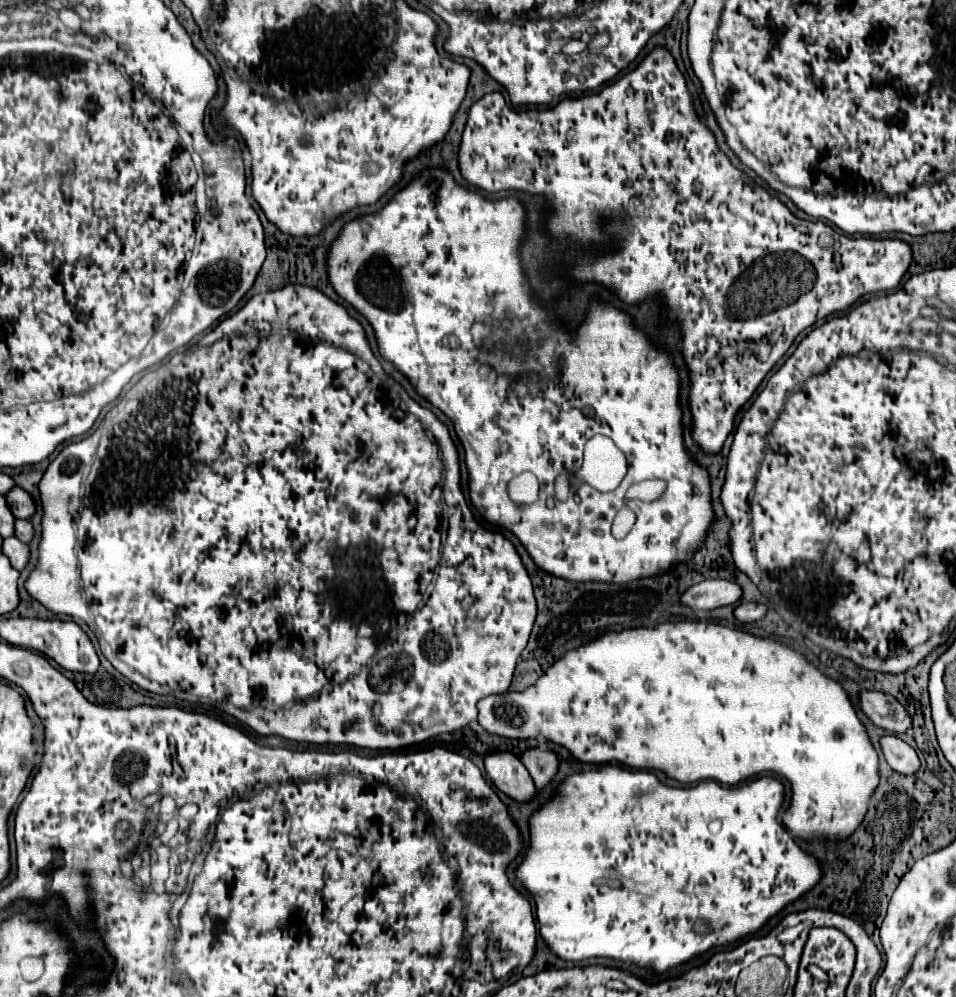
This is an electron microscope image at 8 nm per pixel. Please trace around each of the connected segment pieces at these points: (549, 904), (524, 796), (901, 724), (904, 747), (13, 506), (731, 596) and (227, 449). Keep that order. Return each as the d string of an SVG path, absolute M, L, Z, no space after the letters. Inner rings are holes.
M606 763L598 769L578 771L568 775L558 787L554 797L530 815L530 843L524 849L522 863L514 869L516 879L536 901L536 915L540 923L540 937L548 949L564 961L580 963L584 959L614 959L620 963L634 963L640 969L652 969L662 975L674 967L690 963L692 959L708 953L714 947L728 947L746 935L758 933L774 915L784 907L798 901L806 891L822 881L822 865L812 853L802 849L788 829L780 823L778 811L784 803L784 785L780 779L766 775L742 785L720 785L716 781L702 781L696 787L674 789L658 781L652 771L626 769L620 763Z
M490 751L484 755L484 767L492 783L508 797L516 801L528 801L534 797L534 781L518 755L510 751Z
M862 689L858 695L862 713L878 727L890 733L906 733L912 727L912 719L906 709L892 697L880 691Z
M882 735L880 737L880 749L882 749L888 765L894 771L906 773L906 775L912 775L918 771L920 761L918 761L916 751L908 743L898 739L896 735Z
M18 485L12 487L12 491L8 491L6 501L8 501L10 511L14 513L14 517L20 517L20 519L30 519L34 509L36 509L32 497L22 487L18 487Z
M708 579L684 591L680 597L680 603L696 611L710 611L716 607L736 603L740 595L742 595L742 589L736 583L724 581L724 579Z
M286 285L278 291L268 291L268 293L260 293L260 295L250 297L244 307L240 307L236 313L226 317L216 329L212 329L198 343L194 343L188 349L186 355L182 355L182 357L176 355L174 359L166 361L164 365L148 371L136 385L132 385L126 391L124 399L120 403L116 403L104 415L104 419L100 421L100 425L96 429L100 435L92 433L90 437L82 439L80 443L66 445L58 453L58 457L48 465L46 473L42 475L42 481L38 483L42 511L44 511L44 515L42 515L42 537L40 537L40 545L38 545L38 561L36 561L32 573L28 575L26 583L24 583L30 597L40 601L52 613L70 615L74 619L84 621L95 634L104 657L114 665L114 669L120 671L124 677L128 677L141 689L160 695L173 695L179 700L186 700L188 697L210 699L214 703L220 703L222 709L226 709L227 705L229 711L227 714L236 717L238 721L242 721L246 725L250 725L260 735L278 735L278 737L298 741L298 743L318 743L318 745L320 743L334 743L334 745L356 745L356 747L368 747L368 749L400 749L400 747L406 747L406 745L412 745L412 743L422 743L422 741L426 741L434 735L440 735L440 733L458 731L458 729L466 727L470 721L474 721L476 715L478 715L476 703L482 697L488 697L488 695L494 695L494 693L506 693L510 683L512 683L514 667L516 667L516 663L518 663L518 659L520 659L520 655L522 655L522 651L528 643L528 637L530 637L530 631L532 631L532 625L534 625L534 619L536 619L536 599L534 599L532 581L530 581L530 577L528 577L528 573L522 565L520 555L516 553L514 545L510 543L510 539L506 539L502 533L484 529L476 521L474 513L470 511L470 505L466 503L462 487L460 487L458 449L456 449L446 425L432 411L420 407L404 391L402 385L400 385L400 401L398 401L398 383L388 373L386 373L386 379L378 377L370 369L368 363L364 363L360 357L354 355L354 353L366 353L366 351L372 353L370 343L362 335L366 335L364 327L348 313L348 309L344 305L332 301L330 297L326 297L320 289L314 289L314 287L308 287L308 285ZM444 529L446 529L446 541L444 541L444 551L442 551L444 557L442 557L440 545L442 545L442 531ZM372 673L380 673L380 675L376 675L380 679L380 683L372 683L372 679L374 679ZM374 701L378 701L382 705L380 717L372 715Z

